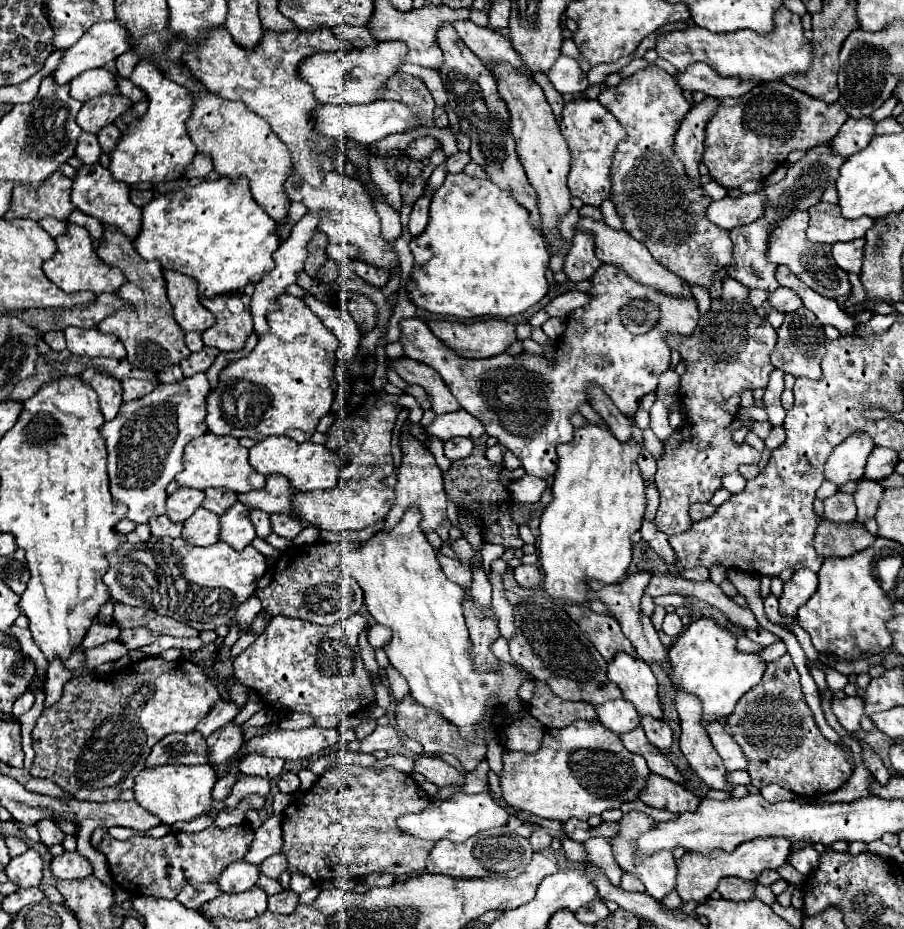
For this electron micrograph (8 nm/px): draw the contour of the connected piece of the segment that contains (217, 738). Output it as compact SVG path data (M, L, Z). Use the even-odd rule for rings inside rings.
M230 722L228 726L222 726L216 730L216 734L208 736L208 746L210 746L210 764L222 764L230 756L236 754L244 744L244 730L240 724Z

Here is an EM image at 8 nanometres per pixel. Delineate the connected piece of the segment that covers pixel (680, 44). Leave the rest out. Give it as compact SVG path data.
M784 6L774 12L774 30L768 34L756 34L752 30L740 30L730 34L714 34L706 28L686 26L684 30L674 30L658 36L658 56L674 64L678 72L694 62L704 62L712 66L720 76L740 76L758 78L764 82L780 80L788 72L802 72L812 62L810 42L804 38L800 16L792 14Z

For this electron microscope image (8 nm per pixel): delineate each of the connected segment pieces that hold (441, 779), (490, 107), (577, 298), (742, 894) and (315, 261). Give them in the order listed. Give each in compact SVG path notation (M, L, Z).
M418 756L414 760L414 770L424 774L428 782L436 784L438 788L448 788L448 786L462 786L464 784L464 772L454 770L440 758L428 758L428 756Z
M444 26L444 30L440 30L440 34L436 36L436 42L440 42L440 50L444 54L444 70L440 70L440 76L448 94L448 104L458 114L462 132L468 134L472 140L472 162L480 164L490 174L490 180L496 186L512 194L512 198L516 198L528 210L530 222L538 226L540 210L536 210L536 192L532 190L526 172L516 156L516 144L510 134L508 108L498 96L496 80L492 78L490 70L480 62L480 58L476 58L472 50L468 50L468 46L460 42L460 36L456 34L454 26Z
M564 292L564 294L560 294L560 296L556 296L556 298L552 298L548 304L546 304L546 312L548 312L548 316L552 316L552 318L562 318L564 320L564 316L568 316L572 310L576 310L576 308L580 308L580 306L586 306L586 302L588 302L590 298L588 298L588 294L584 294L584 292Z
M722 878L718 884L718 892L726 900L754 900L756 882L744 882L740 878Z
M318 230L308 244L308 258L306 258L306 266L304 266L304 270L308 272L310 278L314 278L316 270L326 263L327 255L325 249L327 245L328 238L326 234Z

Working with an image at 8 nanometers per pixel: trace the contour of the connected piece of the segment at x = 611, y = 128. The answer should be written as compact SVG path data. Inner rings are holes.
M572 100L562 112L562 136L572 152L572 168L568 172L568 190L572 196L580 198L584 204L600 206L602 200L610 198L610 164L612 154L620 140L626 138L624 128L616 118L604 110L598 100Z

